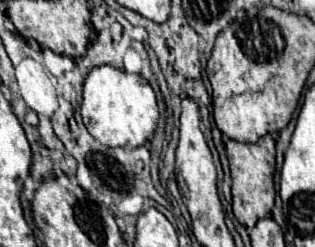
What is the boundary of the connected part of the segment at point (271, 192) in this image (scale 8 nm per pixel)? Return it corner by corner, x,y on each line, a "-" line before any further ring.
260,139
254,145
246,145
238,141
226,143
226,155
230,161
230,173
232,173
232,209
236,219
248,229
266,217
266,175
268,175
268,215
270,215
270,209
274,207
274,197
276,197
274,161
260,143
270,143
270,139

